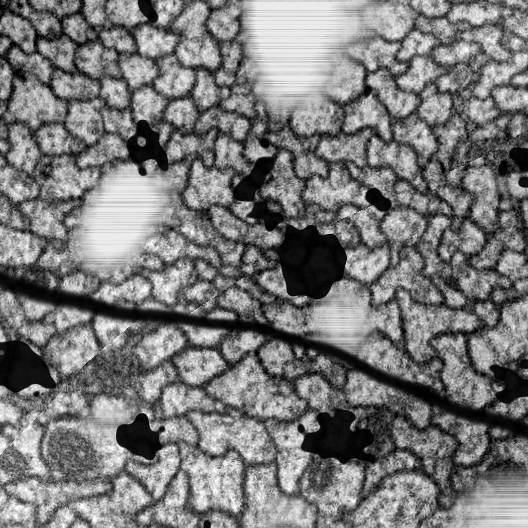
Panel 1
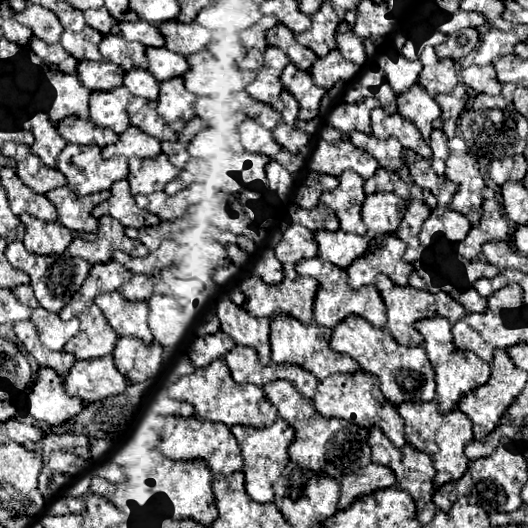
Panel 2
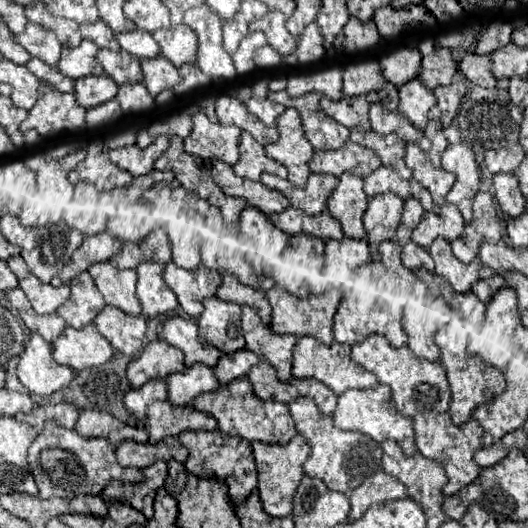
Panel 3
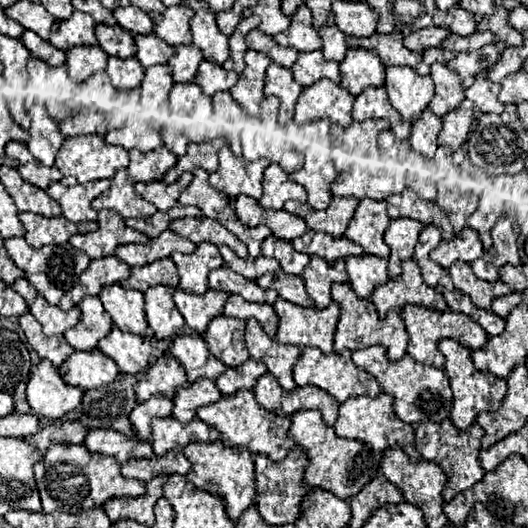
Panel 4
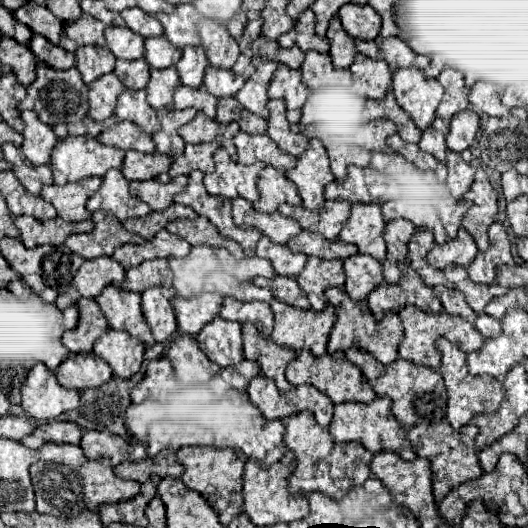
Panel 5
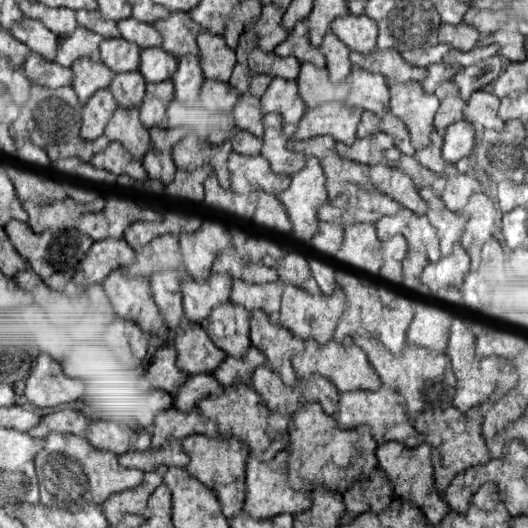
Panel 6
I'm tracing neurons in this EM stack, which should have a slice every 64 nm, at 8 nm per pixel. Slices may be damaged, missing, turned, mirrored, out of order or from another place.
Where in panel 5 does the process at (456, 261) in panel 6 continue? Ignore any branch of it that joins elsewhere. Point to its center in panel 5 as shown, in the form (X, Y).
(462, 251)

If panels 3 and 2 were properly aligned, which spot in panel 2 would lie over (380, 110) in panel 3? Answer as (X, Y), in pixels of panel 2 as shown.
(382, 119)

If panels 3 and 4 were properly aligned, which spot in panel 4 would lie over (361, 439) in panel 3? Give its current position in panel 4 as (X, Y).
(362, 443)

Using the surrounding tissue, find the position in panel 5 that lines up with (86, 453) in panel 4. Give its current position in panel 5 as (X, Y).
(79, 452)

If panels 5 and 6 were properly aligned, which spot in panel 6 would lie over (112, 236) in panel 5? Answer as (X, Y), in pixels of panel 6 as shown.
(122, 212)

